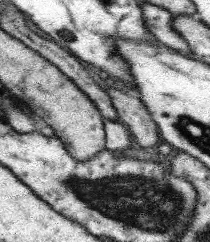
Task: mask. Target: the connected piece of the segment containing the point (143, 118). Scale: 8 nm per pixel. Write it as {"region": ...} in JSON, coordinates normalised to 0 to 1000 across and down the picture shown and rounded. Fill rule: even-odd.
{"region":[[[524,360],[510,380],[562,455],[571,500],[619,537],[643,595],[681,612],[729,612],[767,591],[762,529],[667,401]]]}

